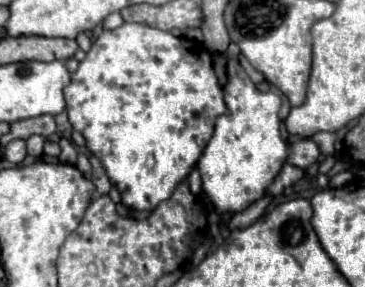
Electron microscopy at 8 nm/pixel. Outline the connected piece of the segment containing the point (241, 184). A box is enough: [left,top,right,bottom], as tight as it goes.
[198,59,288,213]

